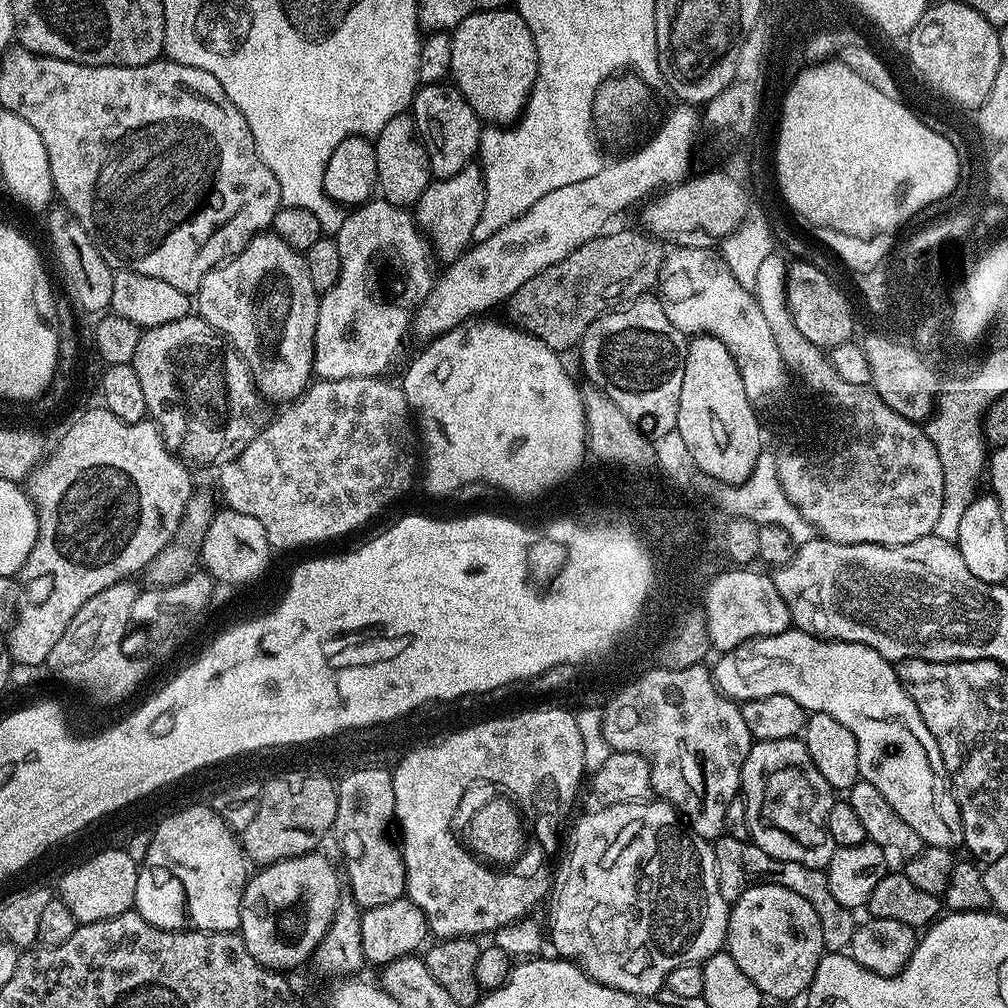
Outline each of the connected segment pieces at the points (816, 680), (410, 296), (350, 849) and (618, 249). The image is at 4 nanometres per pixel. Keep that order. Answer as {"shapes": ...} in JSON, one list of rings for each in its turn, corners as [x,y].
{"shapes":[[[[795,626],[789,627],[782,634],[748,640],[742,646],[723,653],[719,659],[711,673],[716,688],[723,696],[743,702],[770,698],[770,694],[786,694],[794,698],[794,702],[798,702],[805,713],[821,712],[830,714],[830,718],[838,718],[838,722],[842,722],[842,726],[846,726],[858,742],[860,779],[868,780],[878,786],[878,790],[882,790],[882,798],[890,802],[894,814],[898,814],[902,822],[907,822],[929,848],[956,850],[963,845],[960,807],[956,801],[956,793],[952,791],[952,779],[942,762],[938,742],[934,742],[934,734],[926,730],[926,722],[922,722],[918,706],[914,706],[910,694],[906,694],[906,690],[898,682],[893,661],[882,658],[878,650],[865,644],[823,640],[820,636],[812,636]]],[[[373,198],[367,204],[353,207],[345,215],[334,239],[342,268],[338,282],[334,282],[334,286],[320,296],[312,347],[312,371],[322,380],[383,377],[387,373],[384,371],[395,362],[404,344],[404,335],[409,335],[412,317],[420,309],[420,303],[432,292],[433,253],[415,215],[409,209],[394,206],[382,198]]],[[[354,768],[345,776],[348,777],[338,784],[337,817],[331,831],[336,834],[336,844],[344,855],[346,886],[352,890],[350,899],[361,910],[386,906],[386,902],[399,900],[406,892],[404,857],[388,837],[388,827],[393,827],[396,815],[392,773],[387,768]]],[[[643,230],[611,232],[578,246],[574,254],[566,254],[562,262],[546,266],[542,274],[534,274],[530,282],[518,286],[506,302],[507,323],[537,336],[557,354],[564,354],[567,348],[575,349],[579,345],[598,317],[651,293],[660,279],[665,245]]]]}

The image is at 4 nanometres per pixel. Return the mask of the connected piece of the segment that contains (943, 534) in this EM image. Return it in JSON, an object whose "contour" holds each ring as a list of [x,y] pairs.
{"contour":[[[956,404],[939,405],[936,413],[933,413],[924,426],[927,437],[930,438],[934,450],[938,453],[938,458],[943,462],[944,466],[944,497],[942,498],[942,514],[938,514],[938,522],[936,523],[936,531],[934,533],[938,538],[943,540],[955,541],[958,534],[958,526],[962,523],[962,518],[966,515],[966,510],[970,510],[970,502],[976,499],[980,480],[982,484],[982,473],[986,468],[986,441],[983,431],[983,415],[974,413],[970,410],[963,410]]]}

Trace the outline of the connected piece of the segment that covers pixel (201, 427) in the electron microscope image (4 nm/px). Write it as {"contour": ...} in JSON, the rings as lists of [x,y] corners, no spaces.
{"contour":[[[189,314],[174,322],[141,331],[131,366],[138,374],[152,423],[160,428],[168,449],[189,465],[219,466],[230,462],[242,454],[250,442],[254,442],[270,419],[269,405],[256,388],[247,362],[198,314]]]}

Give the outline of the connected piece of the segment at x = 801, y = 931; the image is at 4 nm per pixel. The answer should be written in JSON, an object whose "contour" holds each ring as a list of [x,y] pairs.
{"contour":[[[756,884],[731,901],[726,951],[769,1001],[803,997],[812,984],[818,962],[826,955],[814,906],[802,894],[794,894],[794,890],[786,890],[781,884]]]}

